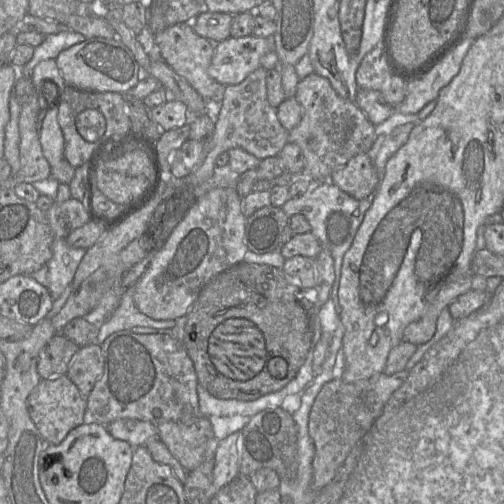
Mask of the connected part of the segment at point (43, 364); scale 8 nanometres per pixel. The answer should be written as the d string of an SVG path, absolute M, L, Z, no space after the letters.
M57 333L39 352L37 371L41 379L66 375L69 364L79 347L61 333Z

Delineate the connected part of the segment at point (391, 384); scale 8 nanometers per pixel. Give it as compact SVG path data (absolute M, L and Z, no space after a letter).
M404 368L392 375L381 372L353 383L334 378L323 385L313 402L308 420L308 433L315 446L312 462L314 492L320 492L334 479L351 450L361 442L392 394L404 383L409 371Z

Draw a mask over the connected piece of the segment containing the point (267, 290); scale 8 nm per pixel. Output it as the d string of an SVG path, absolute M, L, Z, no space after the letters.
M242 261L212 278L201 290L199 296L187 313L183 344L195 368L198 384L210 395L223 400L254 401L265 395L280 391L297 374L309 352L318 307L305 297L305 289L292 280L282 269L271 265L247 263Z

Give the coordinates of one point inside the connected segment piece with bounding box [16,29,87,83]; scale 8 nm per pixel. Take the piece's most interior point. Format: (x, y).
(53, 45)

